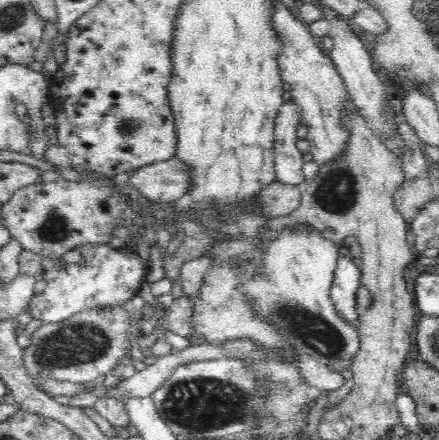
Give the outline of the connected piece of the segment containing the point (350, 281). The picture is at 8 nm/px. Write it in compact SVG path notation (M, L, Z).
M344 253L338 260L334 279L332 279L332 288L330 288L330 297L337 314L355 327L359 325L360 320L360 314L356 311L356 292L362 282L361 268L358 268L356 263Z

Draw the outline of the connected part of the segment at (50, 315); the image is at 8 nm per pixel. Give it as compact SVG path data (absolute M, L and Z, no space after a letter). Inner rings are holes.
M86 243L77 248L84 266L78 264L58 263L53 270L46 271L42 277L46 288L31 300L32 318L44 324L64 322L92 308L107 308L124 305L139 294L142 283L149 272L149 264L136 251L127 248L114 249L108 243Z

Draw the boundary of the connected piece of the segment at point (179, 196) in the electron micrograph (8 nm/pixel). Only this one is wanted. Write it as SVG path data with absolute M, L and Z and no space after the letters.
M172 157L171 159L152 163L144 167L138 167L129 177L128 184L131 189L138 190L138 192L147 200L154 200L157 202L183 202L185 200L189 182L191 181L191 172L189 166Z

